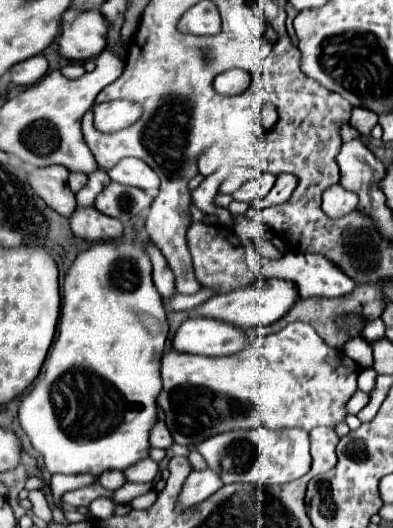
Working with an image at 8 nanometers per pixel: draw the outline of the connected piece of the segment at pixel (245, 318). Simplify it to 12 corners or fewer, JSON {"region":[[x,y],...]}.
{"region":[[255,280],[217,294],[199,316],[257,328],[299,300],[293,282]]}

